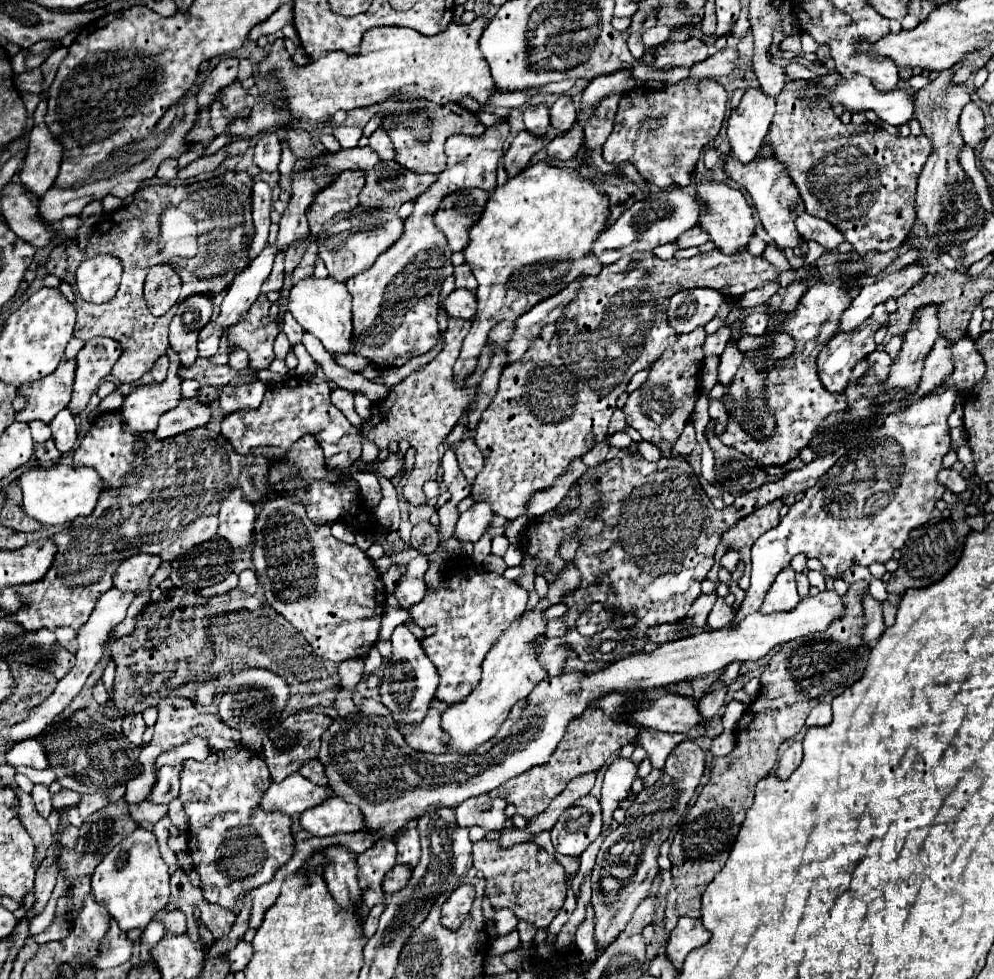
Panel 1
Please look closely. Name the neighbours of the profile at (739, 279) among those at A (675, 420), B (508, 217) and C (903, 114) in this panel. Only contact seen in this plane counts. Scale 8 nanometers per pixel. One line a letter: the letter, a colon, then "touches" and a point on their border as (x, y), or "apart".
A: touches (664, 351)
B: touches (595, 274)
C: apart

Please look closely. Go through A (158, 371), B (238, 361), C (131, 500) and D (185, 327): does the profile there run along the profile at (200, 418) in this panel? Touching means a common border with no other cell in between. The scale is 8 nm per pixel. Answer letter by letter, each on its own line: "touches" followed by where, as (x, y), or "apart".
A: apart
B: apart
C: touches (177, 434)
D: apart

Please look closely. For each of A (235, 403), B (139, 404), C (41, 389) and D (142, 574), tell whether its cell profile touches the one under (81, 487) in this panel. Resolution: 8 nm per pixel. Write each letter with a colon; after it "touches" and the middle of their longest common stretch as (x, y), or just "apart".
A: apart
B: apart
C: apart
D: apart

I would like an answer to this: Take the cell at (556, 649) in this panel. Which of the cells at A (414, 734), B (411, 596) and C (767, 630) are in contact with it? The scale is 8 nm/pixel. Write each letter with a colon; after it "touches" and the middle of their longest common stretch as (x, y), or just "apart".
A: apart
B: apart
C: touches (556, 675)

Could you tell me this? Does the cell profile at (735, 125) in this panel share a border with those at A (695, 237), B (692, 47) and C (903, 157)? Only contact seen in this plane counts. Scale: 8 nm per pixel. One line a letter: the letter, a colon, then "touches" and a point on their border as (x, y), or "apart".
A: apart
B: apart
C: touches (772, 118)

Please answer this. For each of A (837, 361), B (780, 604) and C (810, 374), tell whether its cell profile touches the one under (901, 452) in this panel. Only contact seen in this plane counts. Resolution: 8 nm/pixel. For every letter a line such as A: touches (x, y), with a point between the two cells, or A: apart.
A: apart
B: touches (770, 586)
C: apart

